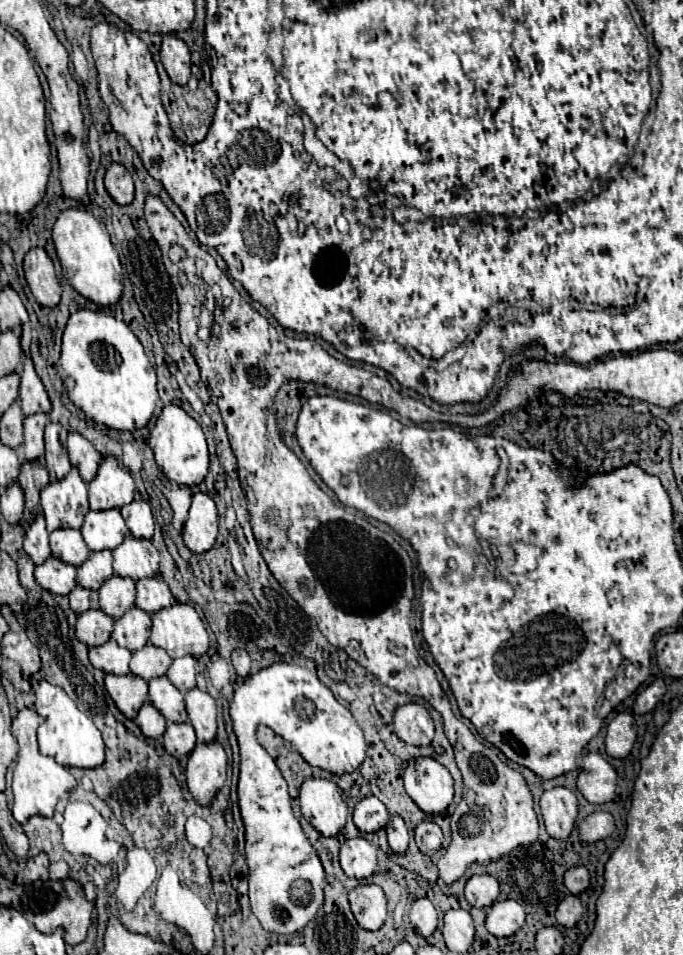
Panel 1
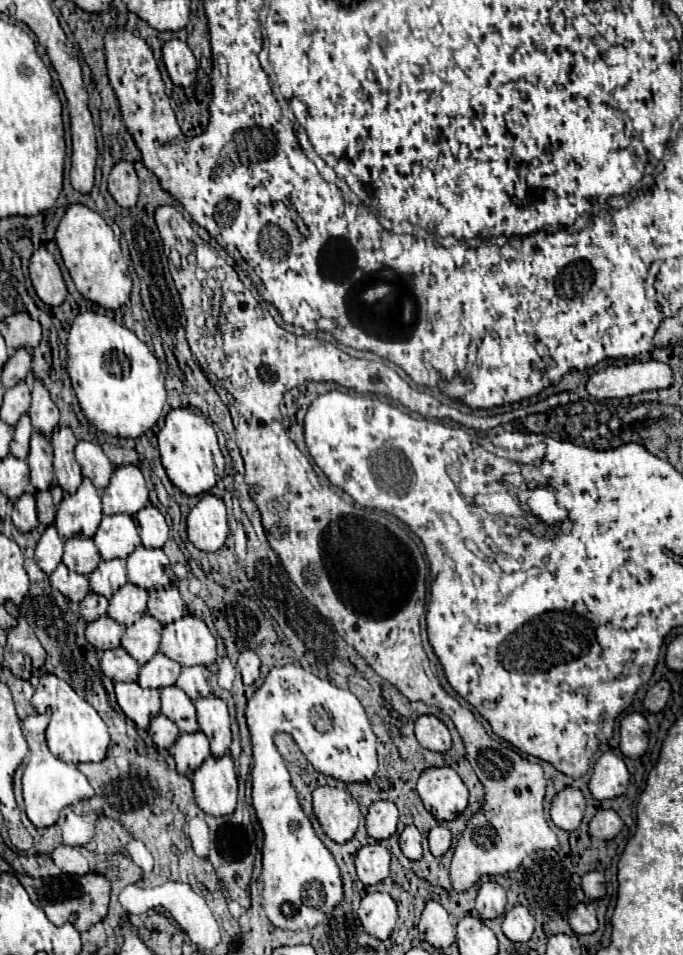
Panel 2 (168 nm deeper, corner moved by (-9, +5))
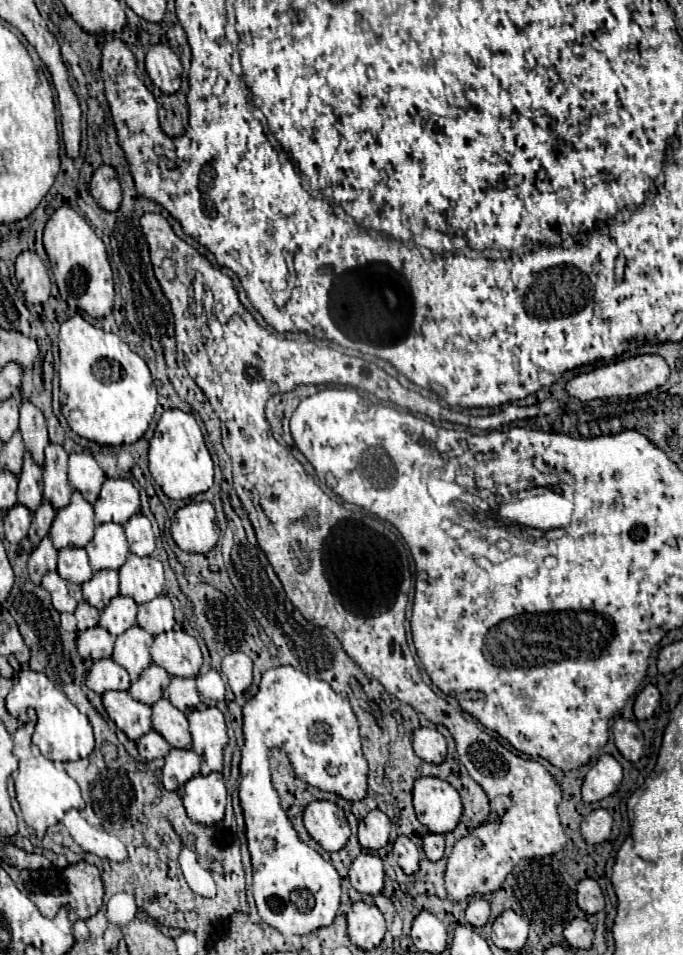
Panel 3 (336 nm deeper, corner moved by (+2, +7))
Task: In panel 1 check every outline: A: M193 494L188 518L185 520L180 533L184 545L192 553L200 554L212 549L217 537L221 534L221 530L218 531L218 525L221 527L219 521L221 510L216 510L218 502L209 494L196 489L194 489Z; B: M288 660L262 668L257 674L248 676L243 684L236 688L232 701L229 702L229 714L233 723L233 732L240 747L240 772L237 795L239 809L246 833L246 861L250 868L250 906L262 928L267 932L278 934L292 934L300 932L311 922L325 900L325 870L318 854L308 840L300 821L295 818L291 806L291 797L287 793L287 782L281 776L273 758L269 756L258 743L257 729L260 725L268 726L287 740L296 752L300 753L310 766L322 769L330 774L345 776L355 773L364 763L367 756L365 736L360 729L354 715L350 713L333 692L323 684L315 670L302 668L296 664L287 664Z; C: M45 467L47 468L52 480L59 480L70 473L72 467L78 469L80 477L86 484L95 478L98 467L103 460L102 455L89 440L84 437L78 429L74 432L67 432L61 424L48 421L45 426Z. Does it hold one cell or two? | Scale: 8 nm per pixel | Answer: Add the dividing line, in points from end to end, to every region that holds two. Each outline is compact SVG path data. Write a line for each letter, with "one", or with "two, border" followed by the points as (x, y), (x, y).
A: one
B: one
C: two, border (69, 433), (66, 436), (66, 452), (69, 463), (72, 466)

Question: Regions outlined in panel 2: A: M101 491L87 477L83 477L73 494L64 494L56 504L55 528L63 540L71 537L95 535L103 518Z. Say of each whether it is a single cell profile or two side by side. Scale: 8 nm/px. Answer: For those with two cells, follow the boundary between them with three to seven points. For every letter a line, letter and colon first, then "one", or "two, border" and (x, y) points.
A: one

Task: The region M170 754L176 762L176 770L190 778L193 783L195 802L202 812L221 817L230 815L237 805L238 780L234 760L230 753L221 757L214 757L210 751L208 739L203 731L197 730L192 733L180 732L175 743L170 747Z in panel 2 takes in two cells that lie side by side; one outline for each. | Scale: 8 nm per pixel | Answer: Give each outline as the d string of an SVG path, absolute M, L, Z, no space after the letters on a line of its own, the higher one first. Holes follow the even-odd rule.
M200 730L192 733L180 732L170 747L170 754L175 759L176 770L187 778L191 778L195 769L201 766L206 757L212 755L208 739Z
M229 752L221 757L209 755L190 778L195 802L205 814L221 817L236 808L238 776L231 757Z

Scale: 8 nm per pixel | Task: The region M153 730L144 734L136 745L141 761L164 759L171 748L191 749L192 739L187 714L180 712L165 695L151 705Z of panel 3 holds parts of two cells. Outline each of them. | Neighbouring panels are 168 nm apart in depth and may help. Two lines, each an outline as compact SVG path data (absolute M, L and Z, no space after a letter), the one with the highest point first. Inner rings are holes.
M165 695L151 705L153 731L168 741L171 748L191 749L192 739L187 714L180 712Z
M153 730L144 734L135 743L138 748L138 753L140 753L141 761L144 763L154 761L154 759L166 758L171 749L168 741Z

